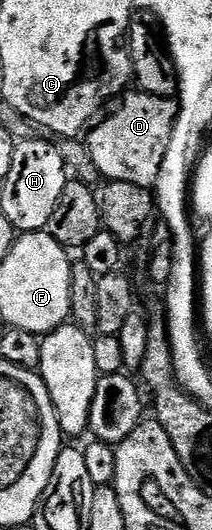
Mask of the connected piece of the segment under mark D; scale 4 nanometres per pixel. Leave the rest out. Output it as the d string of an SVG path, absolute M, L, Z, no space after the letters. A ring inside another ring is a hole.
M141 89L126 94L130 93L123 97L122 104L98 128L95 126L89 132L90 156L103 180L128 181L150 189L158 182L162 171L179 108L170 97L150 95Z

